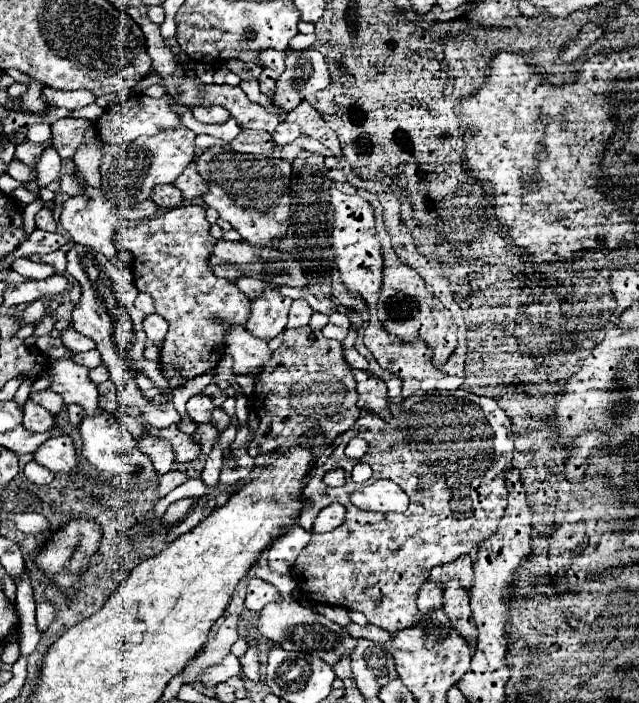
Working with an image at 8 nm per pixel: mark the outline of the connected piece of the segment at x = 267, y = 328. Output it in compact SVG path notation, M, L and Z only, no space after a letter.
M266 290L262 298L252 302L250 306L252 312L244 328L252 336L264 338L264 340L278 336L286 328L290 304L292 304L290 298L284 298L272 290Z

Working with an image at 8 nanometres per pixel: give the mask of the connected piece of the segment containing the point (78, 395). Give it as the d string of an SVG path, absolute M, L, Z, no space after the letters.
M56 360L50 390L62 394L64 402L80 404L86 416L98 416L102 414L102 408L98 406L98 388L88 374L90 370L86 366L76 366L70 360Z

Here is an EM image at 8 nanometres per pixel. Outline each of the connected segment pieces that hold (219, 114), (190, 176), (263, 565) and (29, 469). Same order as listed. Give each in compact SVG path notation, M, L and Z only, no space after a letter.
M196 106L196 108L192 108L192 114L202 124L218 124L218 122L228 120L228 116L230 116L230 112L222 106L208 106L208 108Z
M190 162L188 168L184 170L184 174L174 180L174 186L182 190L184 200L194 200L194 198L200 198L206 194L206 182L202 180L202 176L198 176L194 162Z
M262 558L258 562L256 568L256 576L260 576L262 580L270 582L272 586L278 588L278 592L282 594L282 600L278 602L270 602L268 606L264 606L260 610L260 620L258 620L258 630L262 632L262 636L270 638L272 642L284 646L286 650L298 650L298 652L310 652L310 656L318 656L320 660L324 660L326 664L334 666L338 664L338 660L346 654L352 654L354 644L358 642L358 638L350 636L344 626L324 618L322 614L314 612L312 608L302 606L298 600L292 598L292 591L296 587L296 582L292 580L292 576L280 576L276 572L272 572L268 568L268 562Z
M34 460L24 466L24 476L26 476L30 482L34 482L34 484L50 484L50 482L54 480L54 472L50 472L48 468L36 464Z

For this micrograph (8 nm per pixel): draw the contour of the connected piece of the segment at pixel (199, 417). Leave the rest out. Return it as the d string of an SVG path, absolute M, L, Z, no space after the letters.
M200 392L200 394L196 396L196 400L188 400L188 406L186 406L190 418L192 418L196 424L208 424L208 426L216 428L214 422L212 422L212 412L214 412L214 408L216 408L216 406L212 404L210 396L206 396L204 392Z

